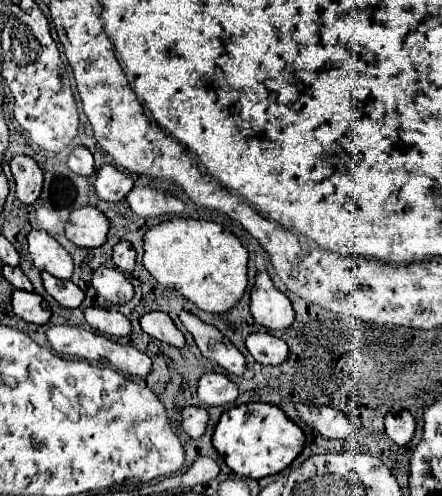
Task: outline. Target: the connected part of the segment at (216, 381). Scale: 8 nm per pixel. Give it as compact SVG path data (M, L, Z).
M203 374L199 378L199 400L207 406L223 406L233 404L237 400L237 386L223 374Z

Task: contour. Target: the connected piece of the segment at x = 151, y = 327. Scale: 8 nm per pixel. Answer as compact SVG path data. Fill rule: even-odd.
M149 312L149 314L141 316L141 330L175 348L185 346L183 334L175 328L173 320L165 312Z

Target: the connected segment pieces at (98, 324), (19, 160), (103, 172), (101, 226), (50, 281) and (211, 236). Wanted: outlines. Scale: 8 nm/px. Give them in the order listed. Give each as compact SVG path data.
M89 306L89 308L85 308L85 320L97 332L113 336L113 338L121 338L121 336L127 336L131 332L129 320L121 312L117 312L113 308L107 310L107 308Z
M15 156L11 160L11 172L15 178L17 198L23 204L33 204L39 198L43 186L43 172L37 162L29 156Z
M105 164L97 170L97 180L95 180L95 192L101 200L105 202L121 202L133 188L133 180L117 170L111 164Z
M91 206L73 210L65 226L67 238L81 248L103 246L107 242L107 232L109 232L109 220L97 208Z
M47 272L41 274L43 276L43 286L45 290L63 306L63 308L77 308L85 294L71 282L71 280L59 280Z
M175 218L153 226L143 238L143 266L165 288L177 290L185 300L197 308L223 314L231 310L247 288L247 260L249 252L237 236L221 224L209 220Z

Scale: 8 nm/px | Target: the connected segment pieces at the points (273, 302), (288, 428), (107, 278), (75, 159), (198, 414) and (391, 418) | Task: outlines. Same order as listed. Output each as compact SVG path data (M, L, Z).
M267 272L257 274L251 290L251 314L257 324L269 330L287 330L295 320L289 298L273 286Z
M253 402L233 406L223 412L213 434L213 446L237 476L259 480L285 470L303 452L305 432L293 424L281 408Z
M97 268L91 276L91 286L111 304L123 304L133 298L133 286L117 268Z
M83 146L73 148L67 164L69 164L69 168L71 168L75 174L79 174L79 176L91 176L91 174L95 172L95 168L93 168L93 156L91 156L91 152L89 152L87 148L83 148Z
M187 406L181 412L181 426L183 430L191 436L191 438L201 438L207 430L207 410L205 408L197 408L197 406Z
M407 410L399 414L389 414L385 418L385 432L395 444L407 446L415 434L415 418Z

